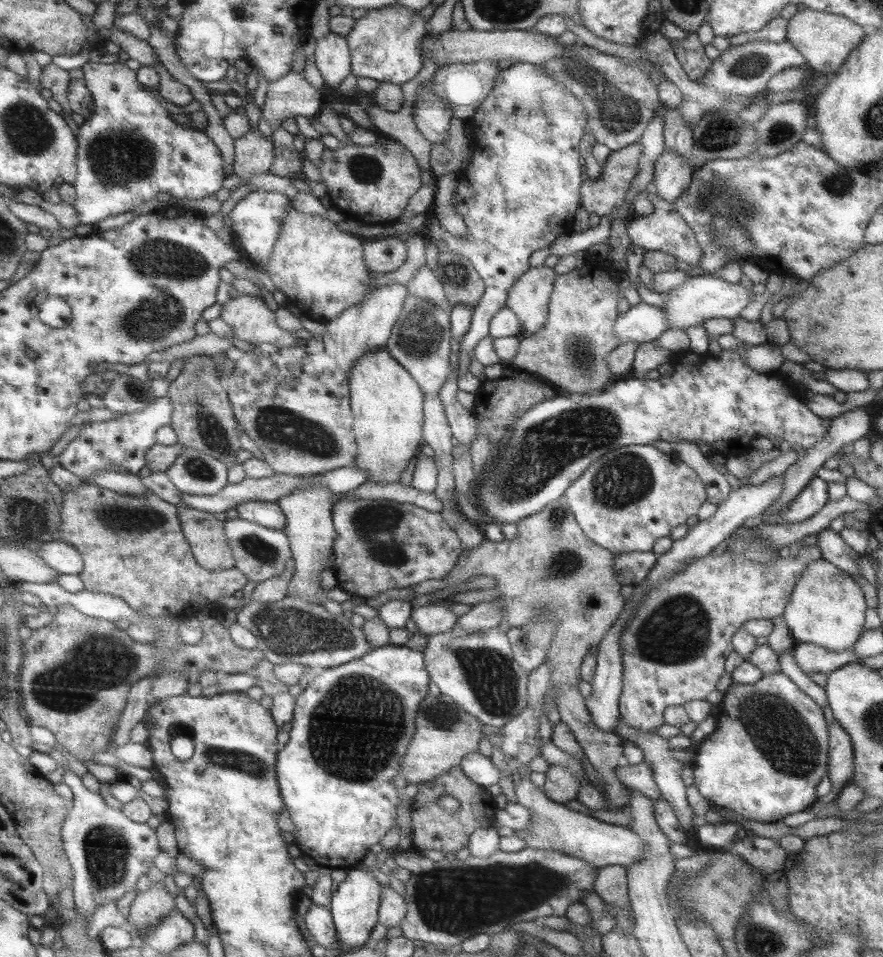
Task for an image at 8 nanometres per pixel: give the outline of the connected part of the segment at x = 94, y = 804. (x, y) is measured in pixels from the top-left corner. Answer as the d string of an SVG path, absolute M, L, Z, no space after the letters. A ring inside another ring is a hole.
M64 771L62 781L72 792L72 803L68 805L60 837L63 841L64 855L72 867L73 909L79 916L87 916L88 920L98 906L110 900L119 900L127 892L136 889L137 879L147 874L147 870L153 864L153 859L161 850L158 847L155 829L149 828L146 823L129 820L122 814L121 809L107 805L99 793L83 787L80 776L71 771Z

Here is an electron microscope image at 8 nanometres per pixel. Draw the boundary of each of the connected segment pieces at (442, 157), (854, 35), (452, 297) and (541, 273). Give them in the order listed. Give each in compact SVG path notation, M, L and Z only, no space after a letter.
M452 117L447 139L443 143L432 144L430 150L430 172L436 177L449 172L461 174L469 165L469 140L465 138L462 119Z
M811 9L796 11L787 20L785 41L803 56L816 72L835 73L845 57L855 50L866 32L862 26L841 15Z
M445 251L437 254L434 275L442 282L445 296L451 306L473 308L484 291L484 282L474 271L469 260Z
M529 268L509 287L505 307L510 308L519 319L521 332L534 333L544 324L549 295L556 276L553 268Z

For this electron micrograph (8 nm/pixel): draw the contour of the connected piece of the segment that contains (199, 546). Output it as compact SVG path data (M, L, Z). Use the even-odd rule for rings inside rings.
M191 507L179 508L178 517L180 525L190 546L195 562L209 572L227 570L234 566L234 558L227 542L224 521L219 521L211 513L200 511Z

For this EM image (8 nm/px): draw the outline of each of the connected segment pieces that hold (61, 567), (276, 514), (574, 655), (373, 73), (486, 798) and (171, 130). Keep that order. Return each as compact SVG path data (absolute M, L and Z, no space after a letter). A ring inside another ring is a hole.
M61 540L47 542L38 548L37 552L60 574L79 575L82 571L83 559L78 550L66 542Z
M262 500L247 501L234 506L238 517L265 528L281 529L285 526L285 515L276 502Z
M561 495L559 498L548 502L538 513L533 513L527 515L523 520L519 521L516 524L516 531L517 536L513 540L505 540L503 539L500 542L492 542L486 539L482 540L482 543L477 548L464 548L460 552L458 556L458 560L455 563L455 566L444 576L443 580L448 582L448 585L457 586L465 582L470 576L493 576L497 583L493 588L497 586L500 591L500 595L497 598L497 602L501 604L501 621L499 622L506 622L510 629L518 629L521 626L525 626L527 622L531 622L533 618L537 618L537 616L545 616L555 629L553 629L553 641L551 641L551 645L549 645L549 649L545 653L545 660L543 662L547 662L549 666L551 666L551 673L549 673L549 687L554 688L554 695L556 696L556 709L558 710L558 714L560 716L560 721L564 722L569 728L571 734L575 738L577 745L582 749L585 758L590 762L593 769L597 771L599 775L599 780L601 780L602 784L602 792L604 794L604 799L606 800L606 808L607 810L621 808L627 804L629 797L630 797L630 790L621 784L621 781L615 776L614 768L623 762L622 756L622 740L619 739L613 733L607 734L607 732L603 733L597 728L597 725L592 721L590 717L589 711L587 710L586 704L584 703L585 699L581 696L579 689L577 688L577 684L580 681L579 674L580 674L580 664L582 663L583 657L587 654L591 646L595 646L601 642L601 638L605 636L605 632L609 630L609 626L619 618L621 612L623 612L623 608L625 608L625 601L620 594L620 584L615 580L614 577L614 554L609 552L607 549L604 549L602 546L591 542L584 534L583 531L580 529L580 526L577 524L577 521L574 519L573 514L569 510L567 499L564 495Z
M404 6L369 9L367 15L354 21L346 36L350 56L350 73L369 77L377 82L391 82L399 86L413 78L421 67L420 38L427 33L427 20L418 16L418 10Z
M452 766L443 776L418 783L418 791L410 803L412 844L414 849L456 853L468 846L469 835L478 828L493 826L494 811L492 796L486 788L467 778L458 766ZM442 796L452 796L459 804L455 812L447 812L439 805Z
M87 61L80 69L82 70L84 85L92 96L93 113L84 118L83 123L79 127L79 133L77 134L77 180L75 180L72 186L75 192L73 207L75 207L77 211L78 224L90 224L93 226L96 222L108 216L126 213L138 204L156 199L156 194L159 194L159 192L165 192L170 195L171 198L174 197L179 200L183 198L198 200L215 194L216 191L226 184L223 178L223 162L221 161L220 152L206 136L204 130L198 131L182 128L179 124L175 124L175 122L169 118L169 114L165 111L165 108L155 99L152 90L140 84L135 79L136 72L129 69L124 62L119 63L115 61L113 63L104 64Z

